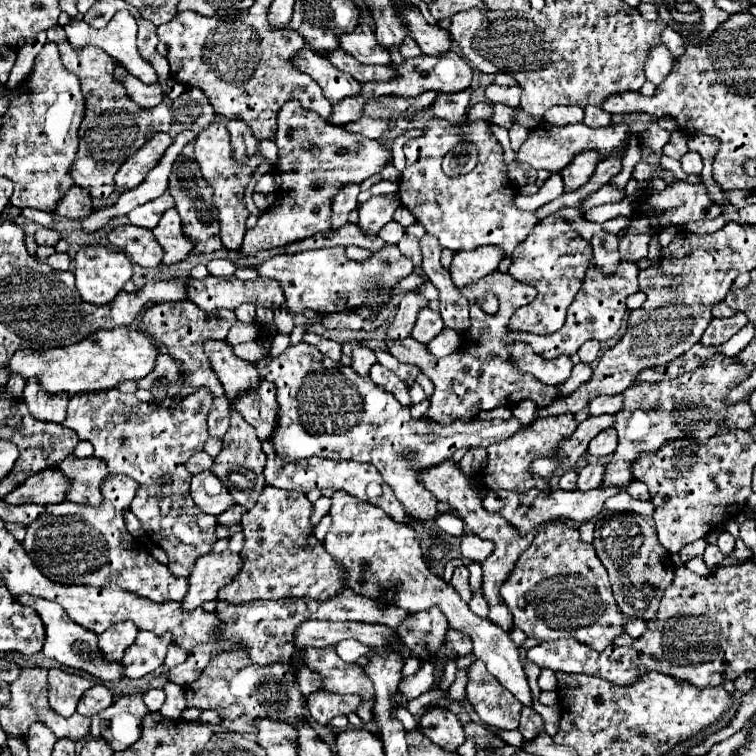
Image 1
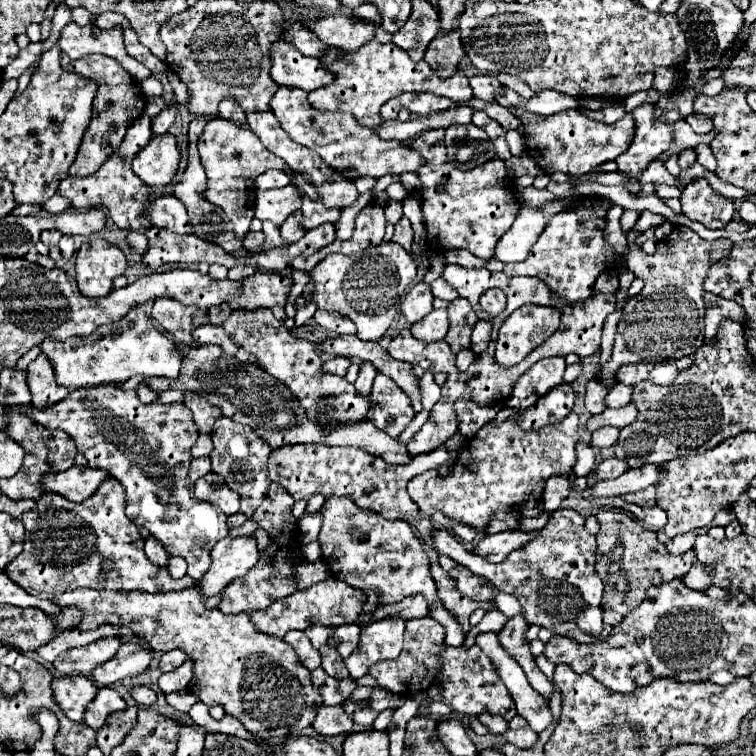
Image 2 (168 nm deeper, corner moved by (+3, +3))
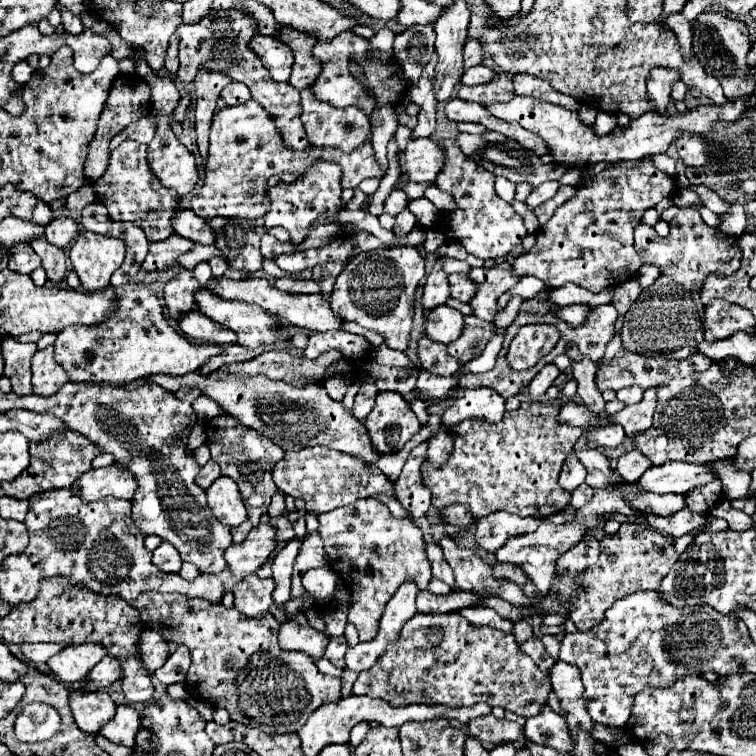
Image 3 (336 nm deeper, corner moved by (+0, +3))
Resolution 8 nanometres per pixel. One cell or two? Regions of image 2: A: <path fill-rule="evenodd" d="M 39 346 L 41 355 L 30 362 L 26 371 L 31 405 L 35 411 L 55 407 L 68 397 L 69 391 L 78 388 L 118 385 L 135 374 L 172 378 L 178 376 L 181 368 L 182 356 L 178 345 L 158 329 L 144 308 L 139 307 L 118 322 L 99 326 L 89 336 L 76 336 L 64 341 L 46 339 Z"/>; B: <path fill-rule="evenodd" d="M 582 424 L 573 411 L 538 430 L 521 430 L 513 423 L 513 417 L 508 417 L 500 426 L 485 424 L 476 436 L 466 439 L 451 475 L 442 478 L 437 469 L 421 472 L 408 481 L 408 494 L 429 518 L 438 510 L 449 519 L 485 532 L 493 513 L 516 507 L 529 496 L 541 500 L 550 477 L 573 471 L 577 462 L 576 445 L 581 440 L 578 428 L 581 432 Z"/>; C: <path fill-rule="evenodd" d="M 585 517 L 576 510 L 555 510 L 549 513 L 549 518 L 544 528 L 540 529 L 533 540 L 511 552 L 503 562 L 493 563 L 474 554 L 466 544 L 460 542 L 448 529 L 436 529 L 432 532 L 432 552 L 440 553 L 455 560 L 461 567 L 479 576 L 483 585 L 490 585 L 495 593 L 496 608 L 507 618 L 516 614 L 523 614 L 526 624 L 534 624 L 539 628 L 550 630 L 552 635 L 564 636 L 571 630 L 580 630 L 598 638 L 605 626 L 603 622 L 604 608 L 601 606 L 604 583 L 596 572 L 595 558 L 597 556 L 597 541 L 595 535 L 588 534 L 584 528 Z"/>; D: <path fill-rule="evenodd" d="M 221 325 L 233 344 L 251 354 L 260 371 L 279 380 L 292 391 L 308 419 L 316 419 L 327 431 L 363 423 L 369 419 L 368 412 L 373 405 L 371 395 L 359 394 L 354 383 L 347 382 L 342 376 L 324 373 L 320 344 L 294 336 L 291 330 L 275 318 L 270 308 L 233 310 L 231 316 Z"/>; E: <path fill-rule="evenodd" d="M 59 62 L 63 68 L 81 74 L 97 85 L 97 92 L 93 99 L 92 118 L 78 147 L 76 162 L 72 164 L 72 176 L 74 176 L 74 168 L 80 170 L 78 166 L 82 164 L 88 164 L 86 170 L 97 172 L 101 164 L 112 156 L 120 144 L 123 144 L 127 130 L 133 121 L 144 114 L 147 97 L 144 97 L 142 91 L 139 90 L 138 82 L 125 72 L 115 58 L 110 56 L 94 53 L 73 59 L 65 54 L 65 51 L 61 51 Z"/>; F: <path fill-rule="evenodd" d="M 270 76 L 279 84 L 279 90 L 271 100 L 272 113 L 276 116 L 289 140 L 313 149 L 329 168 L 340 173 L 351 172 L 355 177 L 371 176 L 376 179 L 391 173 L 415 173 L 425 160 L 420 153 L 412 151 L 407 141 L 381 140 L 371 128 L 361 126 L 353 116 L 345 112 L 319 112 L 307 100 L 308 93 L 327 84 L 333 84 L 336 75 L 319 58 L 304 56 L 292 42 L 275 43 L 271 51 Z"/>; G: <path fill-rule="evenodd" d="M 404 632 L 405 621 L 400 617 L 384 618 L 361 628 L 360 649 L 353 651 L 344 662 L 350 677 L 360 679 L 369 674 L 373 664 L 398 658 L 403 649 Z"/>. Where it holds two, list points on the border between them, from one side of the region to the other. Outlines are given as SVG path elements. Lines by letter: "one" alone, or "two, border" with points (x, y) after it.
A: two, border (41, 355), (48, 360), (55, 381), (63, 385), (68, 391)
B: one
C: two, border (479, 576), (485, 577), (500, 591), (513, 595), (519, 603), (522, 613)
D: one
E: one
F: two, border (279, 87), (300, 87), (307, 93)
G: one

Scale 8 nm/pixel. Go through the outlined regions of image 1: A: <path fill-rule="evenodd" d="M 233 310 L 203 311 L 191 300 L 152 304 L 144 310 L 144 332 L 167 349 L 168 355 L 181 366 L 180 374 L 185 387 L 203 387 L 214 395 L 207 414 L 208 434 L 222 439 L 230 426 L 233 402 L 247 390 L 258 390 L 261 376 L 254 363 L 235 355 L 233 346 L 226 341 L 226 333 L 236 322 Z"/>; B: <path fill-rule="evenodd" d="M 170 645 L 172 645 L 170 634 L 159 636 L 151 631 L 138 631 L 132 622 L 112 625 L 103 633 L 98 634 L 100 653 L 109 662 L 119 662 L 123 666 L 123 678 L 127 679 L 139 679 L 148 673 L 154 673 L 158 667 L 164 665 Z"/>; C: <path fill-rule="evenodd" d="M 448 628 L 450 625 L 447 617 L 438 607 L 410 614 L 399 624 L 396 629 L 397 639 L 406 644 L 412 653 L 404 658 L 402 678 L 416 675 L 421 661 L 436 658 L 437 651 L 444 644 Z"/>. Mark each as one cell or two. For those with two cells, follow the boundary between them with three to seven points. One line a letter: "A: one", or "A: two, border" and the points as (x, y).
A: two, border (225, 340), (209, 338), (203, 344), (203, 350), (222, 385), (223, 394), (232, 403)
B: two, border (138, 631), (134, 640), (124, 650), (119, 661)
C: one

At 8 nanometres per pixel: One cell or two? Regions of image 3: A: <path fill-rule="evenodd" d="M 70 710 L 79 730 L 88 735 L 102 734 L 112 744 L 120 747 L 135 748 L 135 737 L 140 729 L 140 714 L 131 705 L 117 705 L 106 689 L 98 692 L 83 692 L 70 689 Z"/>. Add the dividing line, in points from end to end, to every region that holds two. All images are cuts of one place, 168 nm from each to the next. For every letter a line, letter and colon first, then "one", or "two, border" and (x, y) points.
A: two, border (117, 705), (114, 716), (99, 731), (100, 733)

